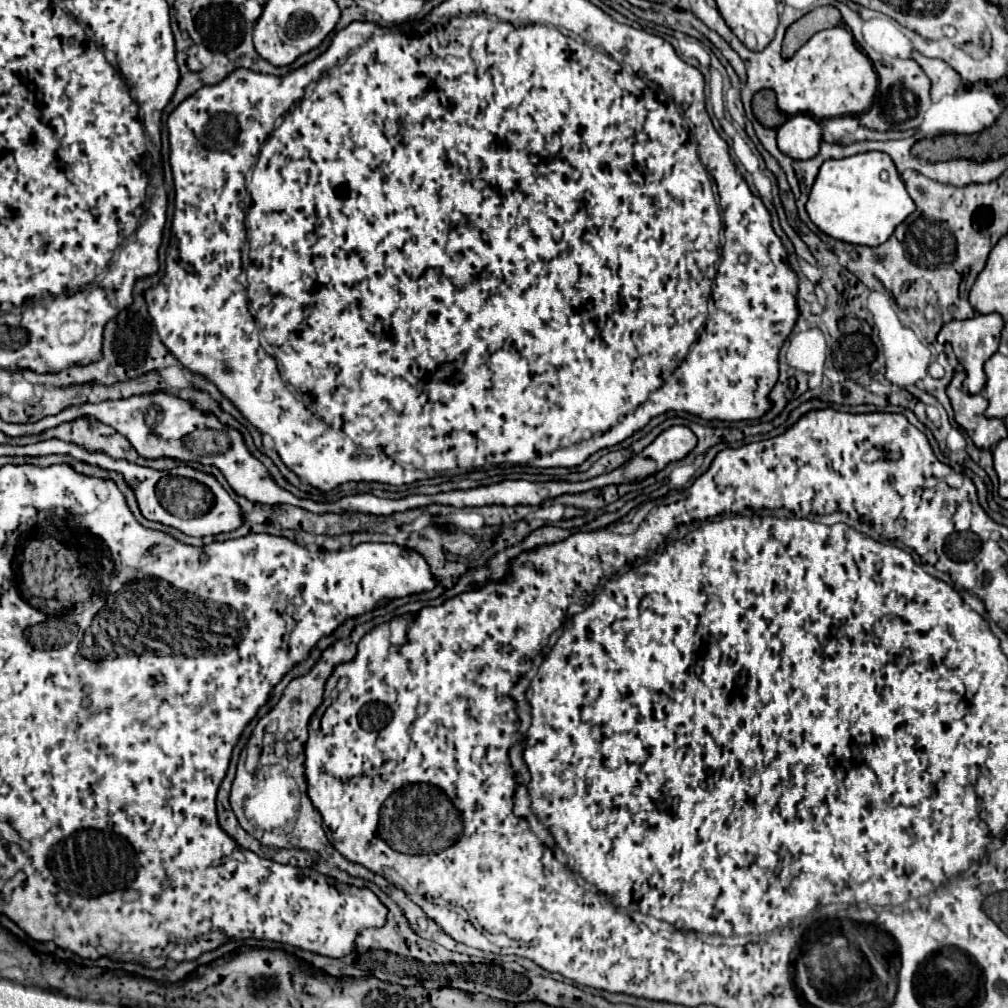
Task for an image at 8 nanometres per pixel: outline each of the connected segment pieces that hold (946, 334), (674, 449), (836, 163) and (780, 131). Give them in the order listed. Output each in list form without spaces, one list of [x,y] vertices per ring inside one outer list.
[[[977,314],[969,320],[953,320],[949,324],[945,324],[937,336],[937,340],[941,342],[949,342],[953,346],[953,352],[957,356],[957,360],[963,364],[967,378],[965,378],[965,390],[969,394],[979,394],[985,386],[985,372],[983,372],[983,364],[987,358],[991,358],[1001,342],[1001,328],[1003,328],[1003,318],[999,314]]]
[[[671,426],[661,432],[643,452],[641,458],[651,458],[657,462],[657,470],[663,470],[669,462],[683,460],[689,452],[693,452],[697,444],[697,436],[687,426]]]
[[[883,152],[827,160],[819,170],[807,200],[807,214],[821,232],[857,246],[883,244],[913,210],[915,202],[907,194],[895,164]]]
[[[797,114],[777,128],[777,146],[789,158],[809,160],[819,152],[821,132],[821,124],[813,116]]]

